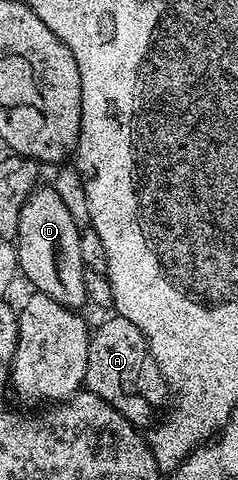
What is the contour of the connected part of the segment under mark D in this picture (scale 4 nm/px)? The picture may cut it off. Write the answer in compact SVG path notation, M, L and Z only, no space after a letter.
M39 185L24 200L24 208L20 208L16 249L21 277L26 277L37 293L52 296L52 300L71 308L87 305L87 269L80 260L80 223L49 185Z

